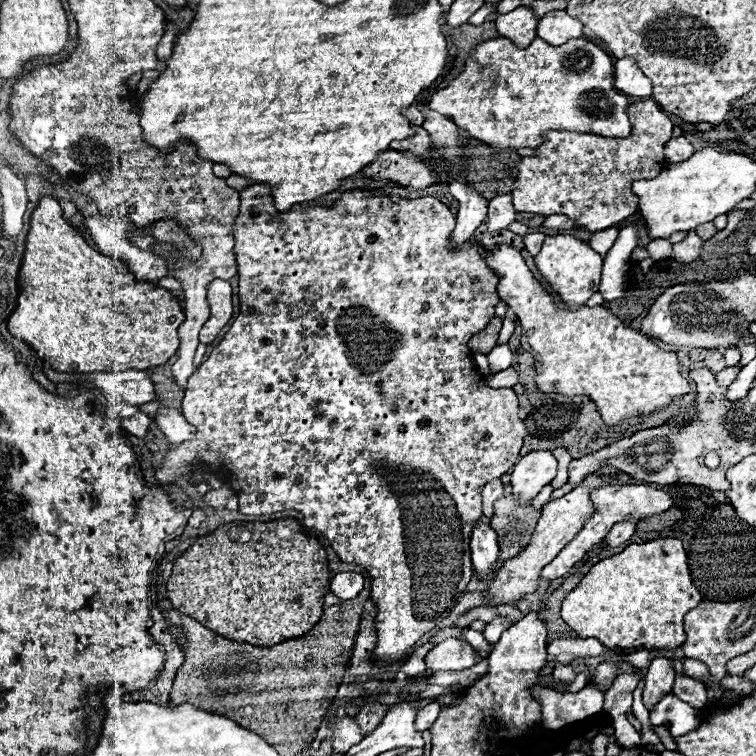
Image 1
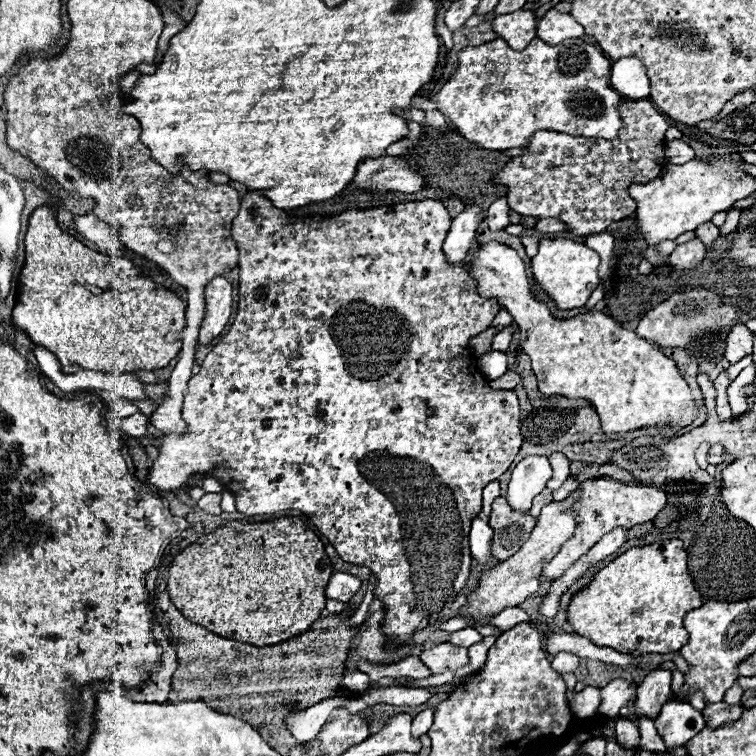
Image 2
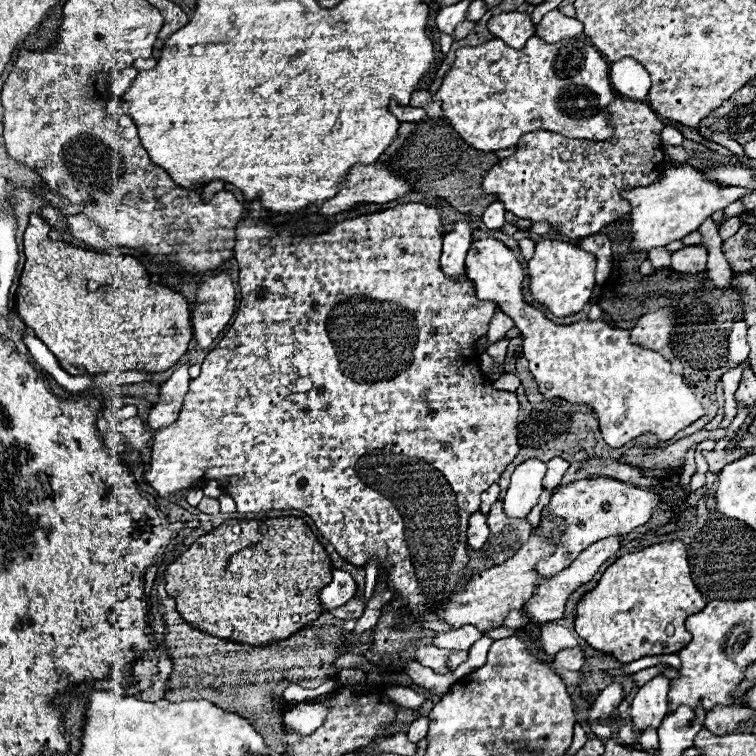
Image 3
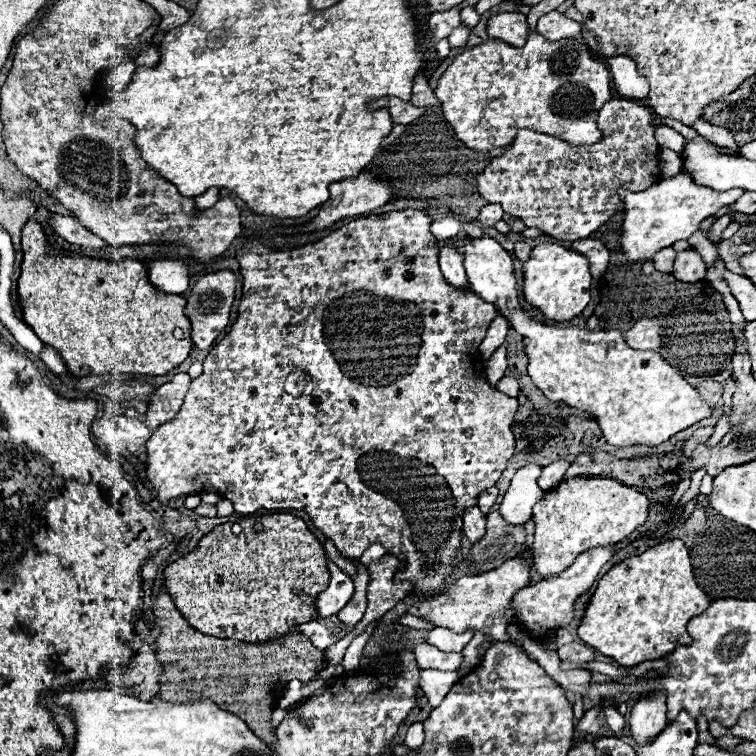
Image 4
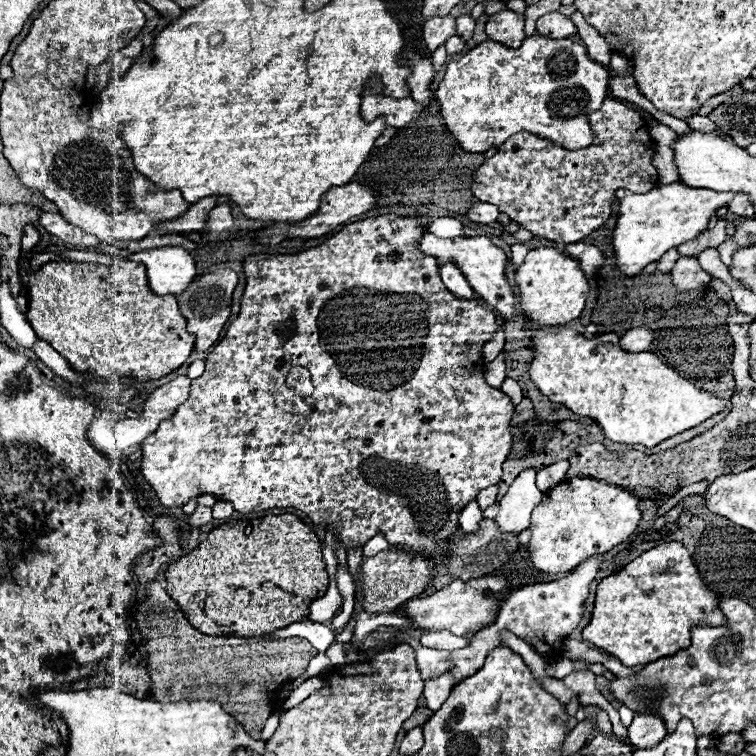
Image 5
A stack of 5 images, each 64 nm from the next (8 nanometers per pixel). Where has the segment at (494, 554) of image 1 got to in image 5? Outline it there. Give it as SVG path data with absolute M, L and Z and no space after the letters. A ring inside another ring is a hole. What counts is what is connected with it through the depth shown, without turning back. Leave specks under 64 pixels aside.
M476 502L466 504L464 510L460 512L458 520L460 520L460 528L462 528L464 534L476 532L476 530L478 530L478 524L480 524L480 520L482 520L482 510L480 510L480 506L478 506Z

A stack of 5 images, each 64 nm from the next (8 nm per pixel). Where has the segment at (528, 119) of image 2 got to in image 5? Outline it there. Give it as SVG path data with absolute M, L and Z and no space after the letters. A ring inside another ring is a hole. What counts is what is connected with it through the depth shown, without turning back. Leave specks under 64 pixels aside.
M534 34L528 36L516 50L486 40L468 50L460 60L448 64L444 80L436 88L436 100L440 102L440 114L446 120L446 128L466 152L486 152L492 146L504 144L504 140L508 140L512 134L524 130L566 150L580 150L592 142L588 114L598 110L606 100L608 78L608 68L588 58L586 48L582 44L574 44L568 38L554 40Z

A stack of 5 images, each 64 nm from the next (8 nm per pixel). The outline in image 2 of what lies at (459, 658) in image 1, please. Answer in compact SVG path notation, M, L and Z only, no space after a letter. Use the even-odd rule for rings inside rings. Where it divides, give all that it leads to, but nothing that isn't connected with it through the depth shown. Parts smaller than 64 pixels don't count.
M438 644L428 650L422 650L420 660L432 670L432 674L444 674L468 664L468 648Z

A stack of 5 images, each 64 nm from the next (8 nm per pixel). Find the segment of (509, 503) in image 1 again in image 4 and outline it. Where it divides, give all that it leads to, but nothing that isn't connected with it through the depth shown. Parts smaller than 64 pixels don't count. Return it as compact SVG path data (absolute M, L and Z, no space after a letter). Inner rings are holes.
M490 512L486 516L486 534L482 536L482 540L470 544L472 570L480 574L502 566L522 550L524 540L524 526L510 528L502 522L498 512Z

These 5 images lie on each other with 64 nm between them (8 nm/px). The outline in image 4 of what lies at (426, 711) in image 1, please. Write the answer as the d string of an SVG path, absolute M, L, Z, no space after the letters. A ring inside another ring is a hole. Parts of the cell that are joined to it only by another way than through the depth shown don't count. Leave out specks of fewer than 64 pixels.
M416 722L408 728L408 734L406 734L406 740L404 744L410 748L410 750L416 750L420 748L424 742L424 730L422 730L422 722Z

